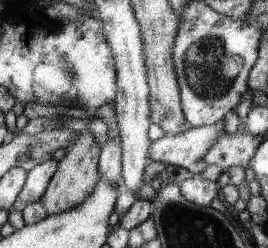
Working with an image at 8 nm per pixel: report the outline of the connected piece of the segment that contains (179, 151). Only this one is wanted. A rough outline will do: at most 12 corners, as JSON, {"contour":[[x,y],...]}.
{"contour":[[221,120],[152,142],[150,159],[193,176],[227,130]]}

